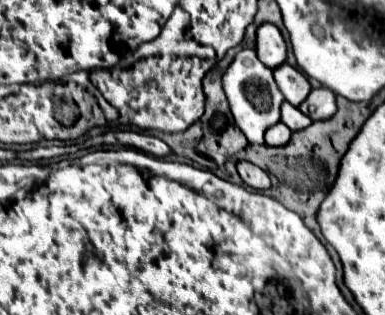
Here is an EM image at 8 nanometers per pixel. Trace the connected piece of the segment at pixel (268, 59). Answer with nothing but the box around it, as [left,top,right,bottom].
[257,23,287,69]

